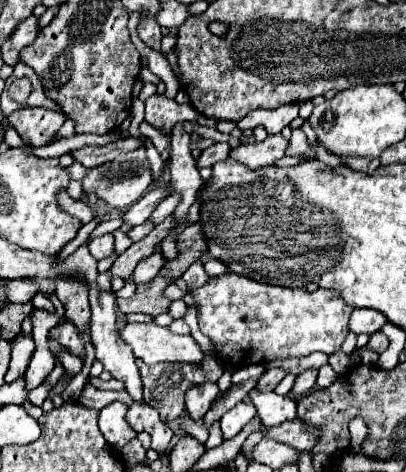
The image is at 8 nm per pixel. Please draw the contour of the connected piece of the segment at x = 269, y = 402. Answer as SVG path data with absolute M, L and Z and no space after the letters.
M251 390L249 396L259 412L259 418L263 420L263 426L275 426L297 418L297 400L291 400L289 396L281 396L277 392L255 392L255 390Z

